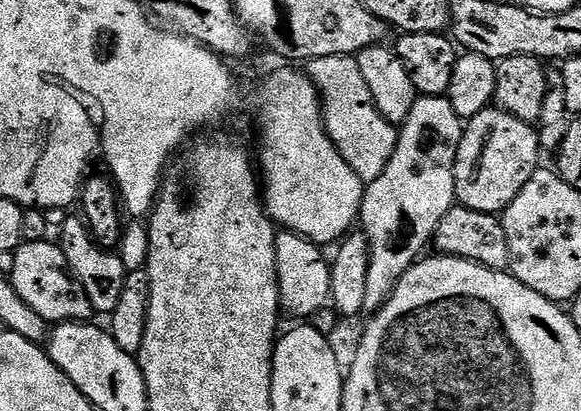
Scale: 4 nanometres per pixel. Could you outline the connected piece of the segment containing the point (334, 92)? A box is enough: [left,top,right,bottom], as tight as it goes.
[304,55,399,184]

